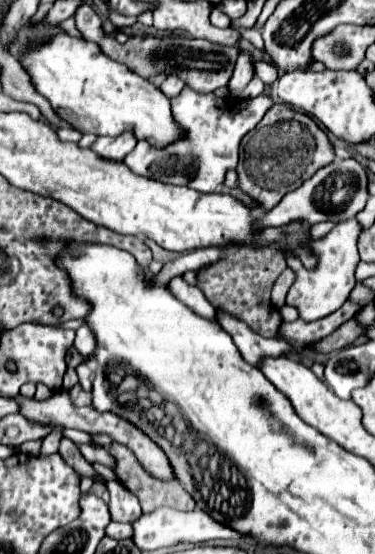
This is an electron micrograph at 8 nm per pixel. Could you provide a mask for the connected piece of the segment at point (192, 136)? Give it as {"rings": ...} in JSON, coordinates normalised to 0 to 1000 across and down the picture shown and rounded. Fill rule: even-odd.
{"rings":[[[491,157],[491,164],[453,182],[464,215],[485,233],[496,233],[496,251],[469,255],[443,269],[411,269],[389,255],[368,255],[357,273],[336,280],[331,294],[363,316],[421,323],[453,334],[507,334],[533,348],[571,348],[581,334],[597,330],[603,309],[629,305],[640,251],[672,236],[704,204],[731,190],[715,171],[661,182],[624,175],[581,179],[565,168],[528,168],[507,157]]]}

